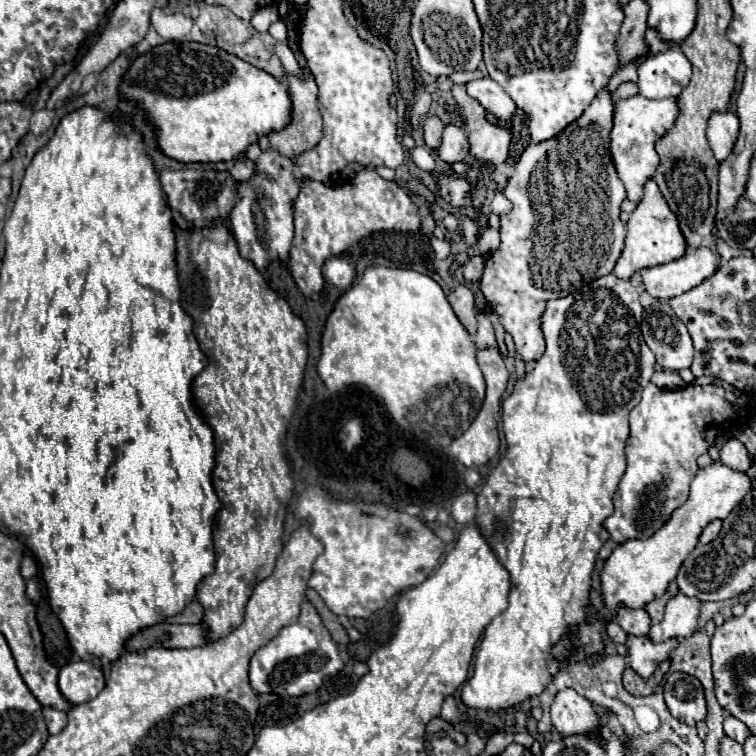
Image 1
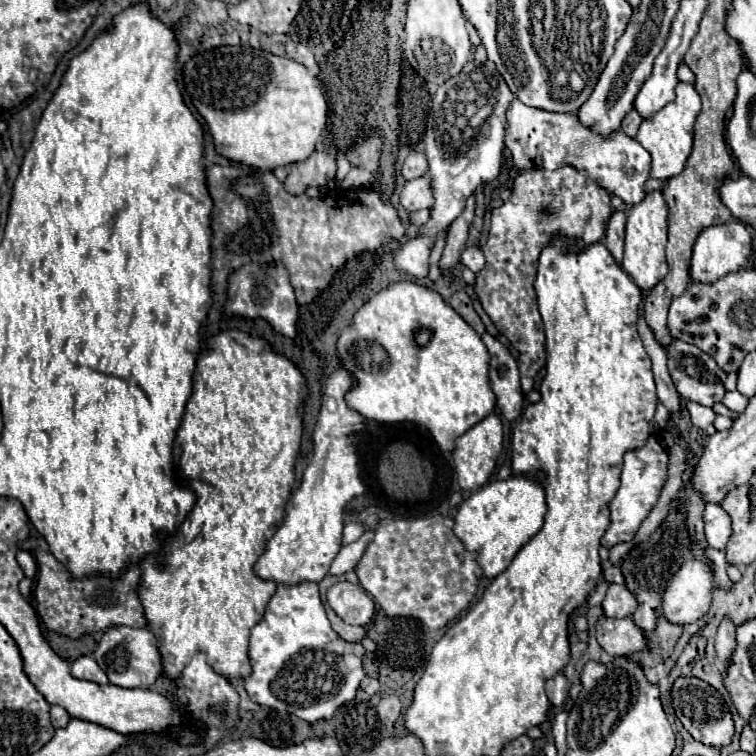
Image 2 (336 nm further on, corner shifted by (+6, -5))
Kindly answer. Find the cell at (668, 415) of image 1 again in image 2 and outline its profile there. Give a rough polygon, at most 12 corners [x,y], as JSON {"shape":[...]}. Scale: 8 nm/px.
{"shape":[[653,433],[629,451],[601,545],[631,541],[667,481]]}

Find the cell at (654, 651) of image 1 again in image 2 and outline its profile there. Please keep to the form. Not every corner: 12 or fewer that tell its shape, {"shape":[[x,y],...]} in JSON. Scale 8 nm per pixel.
{"shape":[[601,615],[597,643],[613,657],[645,649],[631,617]]}

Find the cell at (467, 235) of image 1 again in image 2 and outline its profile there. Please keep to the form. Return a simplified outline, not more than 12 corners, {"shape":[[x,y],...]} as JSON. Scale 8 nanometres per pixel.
{"shape":[[467,247],[461,263],[473,273],[485,265],[485,257],[477,247]]}

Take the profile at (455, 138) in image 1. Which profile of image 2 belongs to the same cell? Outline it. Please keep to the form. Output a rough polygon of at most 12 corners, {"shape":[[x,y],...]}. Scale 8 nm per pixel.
{"shape":[[427,175],[405,183],[401,205],[409,213],[429,209]]}

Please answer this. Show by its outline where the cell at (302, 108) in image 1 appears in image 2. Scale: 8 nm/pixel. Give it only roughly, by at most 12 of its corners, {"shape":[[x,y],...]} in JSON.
{"shape":[[317,149],[307,161],[289,165],[291,195],[323,187],[337,173],[335,159]]}

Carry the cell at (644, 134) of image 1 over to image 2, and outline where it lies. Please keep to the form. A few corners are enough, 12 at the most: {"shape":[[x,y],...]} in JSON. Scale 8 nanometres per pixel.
{"shape":[[691,83],[643,119],[637,141],[651,153],[651,177],[683,171],[701,111]]}

